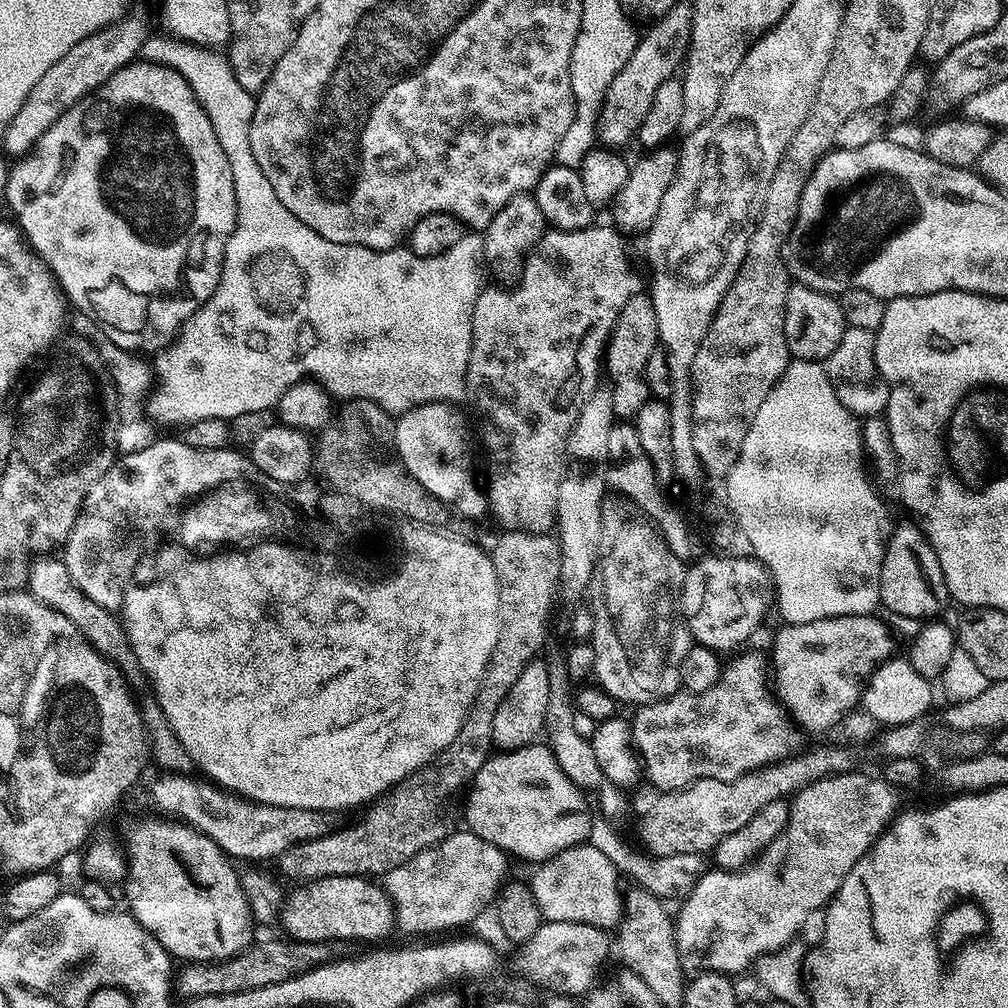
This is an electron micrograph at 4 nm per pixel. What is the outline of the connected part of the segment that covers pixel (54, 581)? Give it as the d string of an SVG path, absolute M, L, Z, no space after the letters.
M40 554L33 559L36 561L28 568L27 592L38 602L58 610L58 614L66 614L66 618L70 618L70 622L78 626L78 630L103 656L118 665L129 681L136 682L136 679L141 679L140 663L130 646L128 631L125 630L121 617L115 611L104 609L96 602L90 602L90 598L81 594L70 578L63 559L56 557L55 560L54 557L52 554Z

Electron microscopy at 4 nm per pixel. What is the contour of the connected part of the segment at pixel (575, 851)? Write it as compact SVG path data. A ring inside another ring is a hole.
M589 842L576 844L573 848L566 848L554 854L549 860L537 863L535 868L536 873L533 874L532 880L530 879L530 887L534 902L538 904L540 915L545 921L578 922L605 930L615 929L619 925L622 915L622 888L616 885L618 871L597 847Z

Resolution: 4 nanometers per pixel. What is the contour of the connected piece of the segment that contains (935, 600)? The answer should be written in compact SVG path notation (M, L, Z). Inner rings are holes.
M897 523L887 544L884 545L880 575L880 604L888 607L896 616L924 622L929 618L939 617L944 603L949 603L950 597L936 551L925 540L915 523L907 523Z

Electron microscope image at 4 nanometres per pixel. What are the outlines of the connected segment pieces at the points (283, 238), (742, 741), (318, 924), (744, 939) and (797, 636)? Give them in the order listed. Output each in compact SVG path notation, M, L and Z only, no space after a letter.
M152 36L149 40L147 37L140 45L139 55L145 61L154 64L167 64L169 68L182 74L182 78L186 78L190 90L194 90L202 110L206 110L206 114L210 118L210 126L214 126L214 134L218 134L218 142L222 142L222 151L226 153L226 162L230 162L230 178L234 178L234 194L236 195L236 225L226 242L222 274L214 294L185 322L181 334L175 342L155 357L154 370L158 375L158 390L160 386L160 394L156 402L157 418L180 424L179 426L187 426L192 421L202 418L218 418L231 422L234 418L238 418L238 414L250 414L250 410L275 409L282 394L286 394L286 390L290 390L290 386L307 381L309 378L319 384L329 397L341 396L339 399L344 402L372 400L383 410L409 409L423 404L455 405L460 402L456 400L463 401L466 396L464 387L466 370L472 349L472 315L476 299L482 291L480 268L482 272L485 267L483 235L466 234L462 238L462 242L457 242L455 246L440 256L416 256L404 246L376 252L373 248L366 246L330 242L326 238L322 238L322 234L314 234L314 230L310 230L310 226L306 226L306 222L298 222L298 218L294 218L294 214L290 214L290 210L286 210L286 206L282 206L282 202L278 202L278 194L274 194L274 186L270 186L266 174L262 174L258 161L254 159L254 154L250 150L250 122L254 118L256 96L245 90L238 83L238 78L234 78L234 70L228 63L227 57L195 45L173 40L168 36L161 37Z
M741 651L741 656L733 655L732 661L727 662L723 667L720 679L716 684L710 686L708 690L702 693L694 693L687 690L681 690L669 696L666 700L661 700L658 704L646 704L635 709L636 717L631 717L630 723L632 726L632 742L638 753L638 759L642 765L643 775L648 776L648 780L657 789L657 793L663 794L666 792L676 792L679 788L690 786L699 780L733 780L739 776L746 775L747 772L753 772L755 768L765 768L768 764L774 764L777 760L783 760L789 755L788 747L792 744L791 734L784 729L785 717L782 715L779 705L773 701L771 695L766 692L765 686L768 686L766 677L766 660L759 656L756 652Z
M331 876L330 878L322 878L321 880L314 880L311 882L304 882L299 885L300 888L290 899L283 905L282 909L282 927L288 932L287 935L297 942L306 944L328 944L332 940L376 940L372 942L380 942L383 936L388 936L394 932L394 925L396 922L396 914L392 910L392 902L388 898L388 893L384 891L379 883L373 882L371 879L363 876Z
M853 770L851 772L843 772L837 776L827 776L818 782L814 782L810 786L806 786L803 790L791 797L788 804L788 821L786 826L778 834L778 838L774 838L762 851L755 860L744 865L743 868L735 870L710 870L705 871L703 875L697 878L696 885L690 890L688 896L683 897L680 913L674 916L674 931L676 933L676 946L681 953L701 952L704 955L703 967L710 972L719 972L721 974L733 974L732 972L744 972L748 967L750 969L761 958L767 957L767 952L776 952L779 948L784 948L800 931L804 928L804 923L815 914L819 913L835 896L836 891L842 886L842 882L846 878L846 874L850 874L850 870L858 862L858 858L862 858L872 849L872 844L879 838L885 828L892 822L896 808L897 793L894 788L882 780L879 775L867 776L861 770Z
M875 615L835 616L814 622L784 624L776 632L770 656L770 680L776 683L774 696L786 709L787 715L797 720L808 732L828 732L839 725L847 712L853 711L861 703L862 689L866 679L877 664L893 655L892 636L888 628Z

